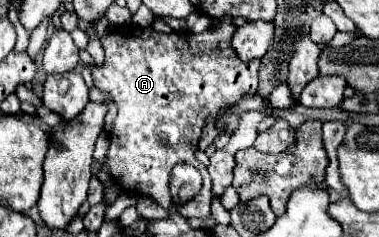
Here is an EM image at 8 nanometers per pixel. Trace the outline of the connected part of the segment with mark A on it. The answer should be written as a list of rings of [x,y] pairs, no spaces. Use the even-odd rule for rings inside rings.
[[[222,16],[212,28],[200,34],[162,34],[130,24],[118,26],[102,38],[106,60],[92,68],[92,78],[94,86],[110,94],[118,108],[118,116],[110,128],[110,148],[104,166],[122,190],[146,196],[164,210],[178,212],[187,219],[210,218],[210,174],[194,156],[202,130],[212,114],[230,108],[244,96],[254,96],[258,88],[260,58],[250,62],[238,60],[232,48],[234,30],[234,20]],[[178,162],[194,164],[204,178],[202,190],[184,204],[176,204],[170,194],[170,170]]]

